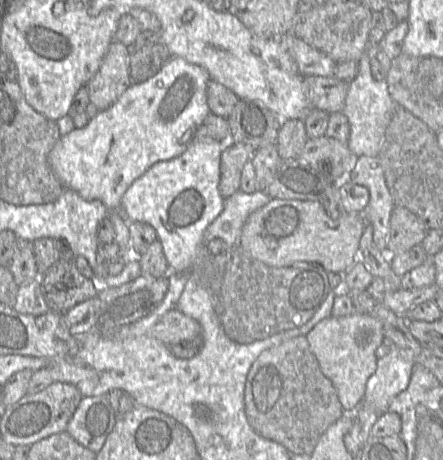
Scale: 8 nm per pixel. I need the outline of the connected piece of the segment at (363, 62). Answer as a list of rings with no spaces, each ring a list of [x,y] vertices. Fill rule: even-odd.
[[[368,39],[365,53],[358,61],[357,75],[348,84],[348,92],[342,110],[350,125],[350,134],[346,144],[355,157],[379,155],[385,131],[394,109],[394,101],[389,93],[386,80],[377,81],[371,73],[369,60],[374,58],[377,50],[378,44],[370,43]]]

